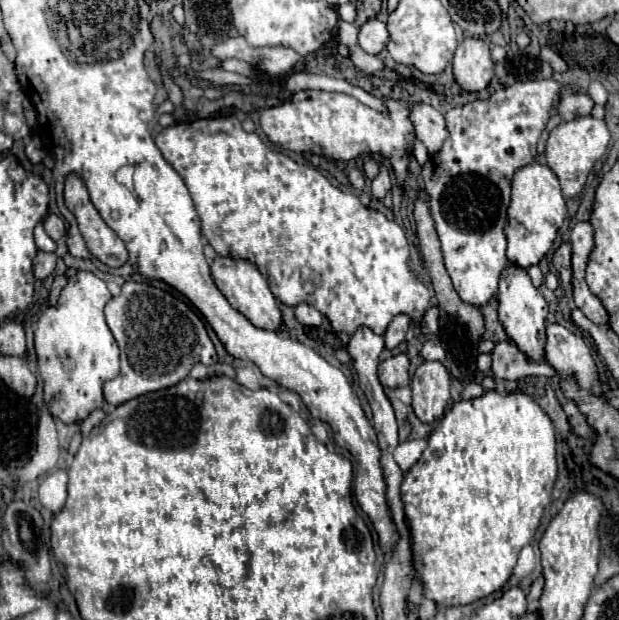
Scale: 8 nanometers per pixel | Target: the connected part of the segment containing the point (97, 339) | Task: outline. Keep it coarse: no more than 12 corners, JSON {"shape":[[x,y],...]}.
{"shape":[[77,272],[35,326],[43,398],[63,424],[119,374],[105,282]]}

